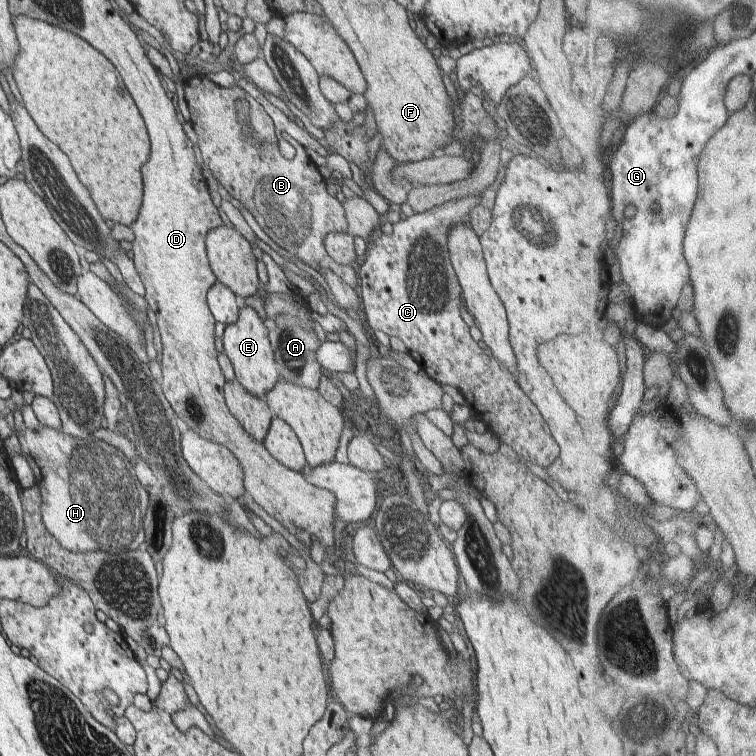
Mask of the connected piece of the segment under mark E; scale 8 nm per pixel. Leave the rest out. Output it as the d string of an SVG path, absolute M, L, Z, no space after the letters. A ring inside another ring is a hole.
M246 306L239 310L237 319L226 325L219 345L232 363L235 379L254 396L261 397L266 394L280 378L269 339L269 330L254 308Z

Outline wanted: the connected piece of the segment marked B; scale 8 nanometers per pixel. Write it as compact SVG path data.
M198 75L186 80L184 85L185 95L182 97L187 102L191 114L190 122L199 138L200 154L215 180L222 184L230 196L248 209L272 240L276 240L276 236L272 236L272 232L274 234L286 234L284 238L280 236L279 240L276 240L276 244L279 244L280 248L288 249L288 252L295 254L302 262L318 272L331 270L346 284L357 290L359 280L356 265L352 265L352 268L350 265L338 266L338 263L329 257L324 244L328 233L347 232L349 226L343 204L326 191L327 182L306 153L304 145L298 143L288 133L280 133L280 136L283 136L290 143L290 160L285 158L280 153L277 143L278 133L274 131L272 119L264 107L240 86L222 87L207 77Z

